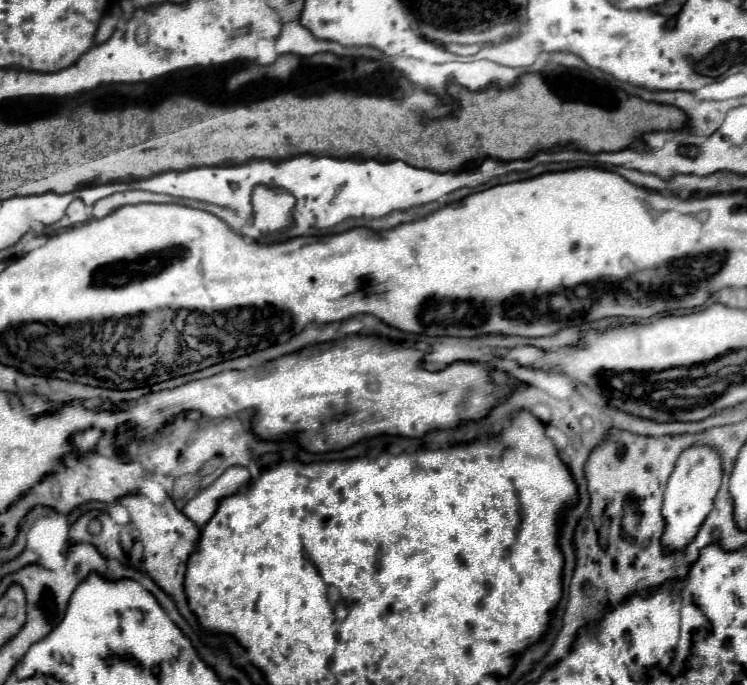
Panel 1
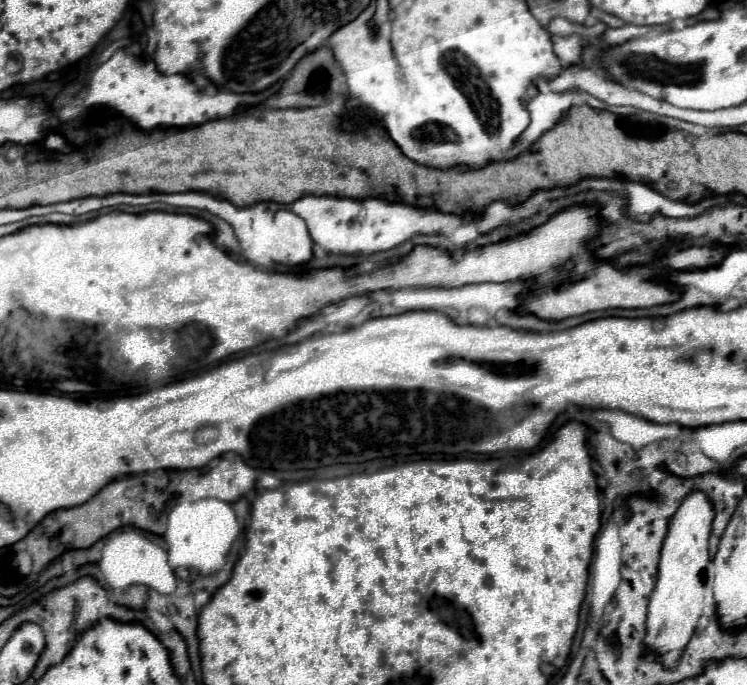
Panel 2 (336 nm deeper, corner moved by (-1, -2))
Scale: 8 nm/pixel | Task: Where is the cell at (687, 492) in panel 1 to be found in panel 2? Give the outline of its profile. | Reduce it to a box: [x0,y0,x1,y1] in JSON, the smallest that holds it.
[645,490,715,666]

